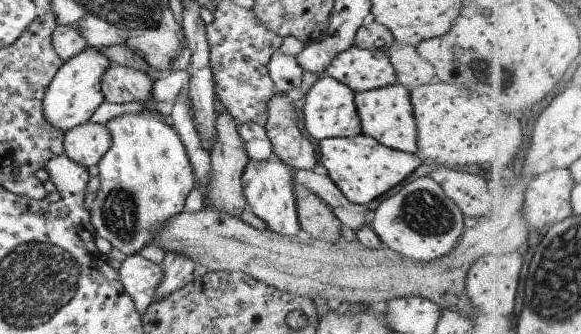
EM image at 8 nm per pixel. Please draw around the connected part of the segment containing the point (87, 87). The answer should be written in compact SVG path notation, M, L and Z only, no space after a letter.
M86 46L75 57L64 61L45 88L42 112L46 123L61 132L66 132L69 128L86 122L93 115L93 111L104 101L100 90L101 75L109 63L103 49L89 46Z

